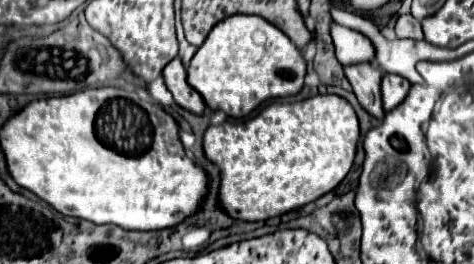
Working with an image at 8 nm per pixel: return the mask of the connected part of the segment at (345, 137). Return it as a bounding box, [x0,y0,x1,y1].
[203,94,361,220]

